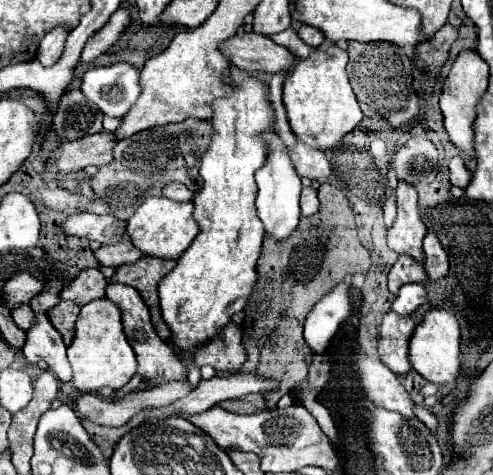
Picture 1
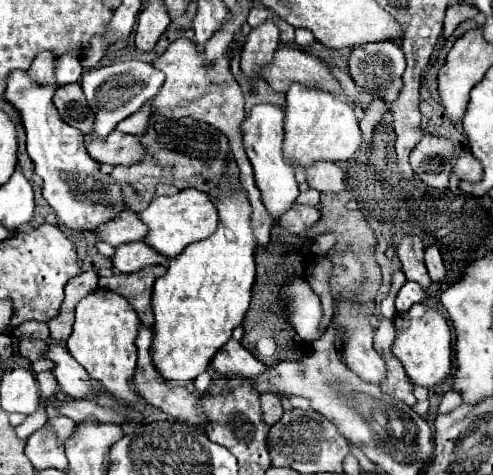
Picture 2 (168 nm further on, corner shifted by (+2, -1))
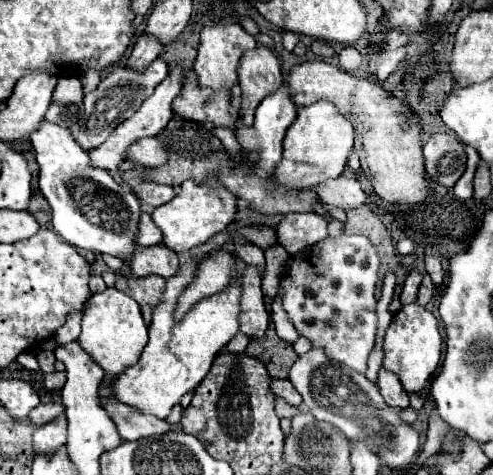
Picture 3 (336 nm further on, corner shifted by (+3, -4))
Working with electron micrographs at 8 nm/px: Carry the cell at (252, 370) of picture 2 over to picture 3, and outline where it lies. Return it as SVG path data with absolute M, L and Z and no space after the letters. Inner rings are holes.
M271 377L269 387L271 387L271 391L273 391L277 397L283 397L283 399L285 399L287 403L291 403L293 407L299 407L299 405L303 403L301 397L299 397L299 393L295 391L295 387L291 385L289 379L275 379L275 377Z

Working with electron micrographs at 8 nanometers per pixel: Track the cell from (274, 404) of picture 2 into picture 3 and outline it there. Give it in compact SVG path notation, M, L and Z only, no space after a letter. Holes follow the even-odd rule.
M275 399L275 413L277 413L277 417L279 419L283 419L283 417L293 417L295 413L297 413L297 407L293 407L293 405L289 405L287 401L283 401L283 399Z

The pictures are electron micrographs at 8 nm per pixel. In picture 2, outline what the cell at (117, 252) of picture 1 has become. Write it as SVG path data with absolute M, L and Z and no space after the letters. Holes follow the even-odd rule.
M128 242L116 248L116 254L112 258L114 268L118 268L124 274L130 272L138 272L140 268L152 266L152 264L168 264L168 258L164 258L162 254L156 254L156 250L152 250L146 242Z

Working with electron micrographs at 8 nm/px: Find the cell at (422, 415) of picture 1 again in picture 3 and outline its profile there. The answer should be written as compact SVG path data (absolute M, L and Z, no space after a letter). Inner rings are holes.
M385 367L379 369L379 379L377 379L377 385L379 385L379 391L381 395L385 397L387 405L391 407L409 407L409 395L407 391L403 389L399 377L395 377L393 371L387 371Z

